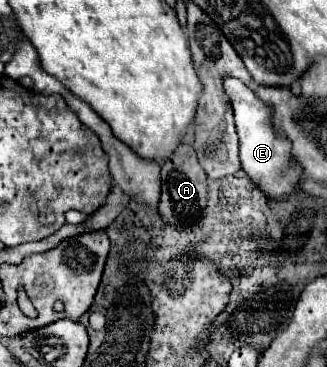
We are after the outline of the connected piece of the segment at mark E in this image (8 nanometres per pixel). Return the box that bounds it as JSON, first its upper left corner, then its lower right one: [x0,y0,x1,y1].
[224,78,300,200]

